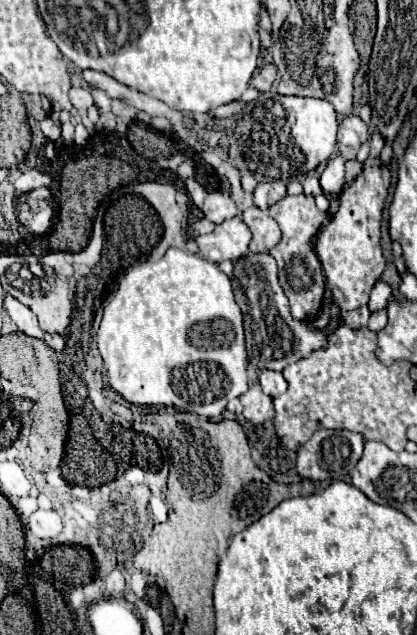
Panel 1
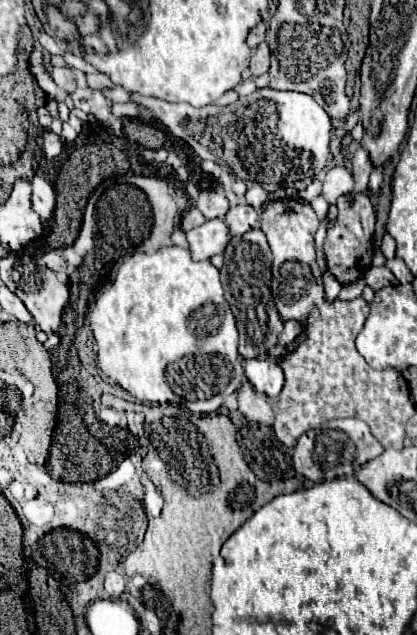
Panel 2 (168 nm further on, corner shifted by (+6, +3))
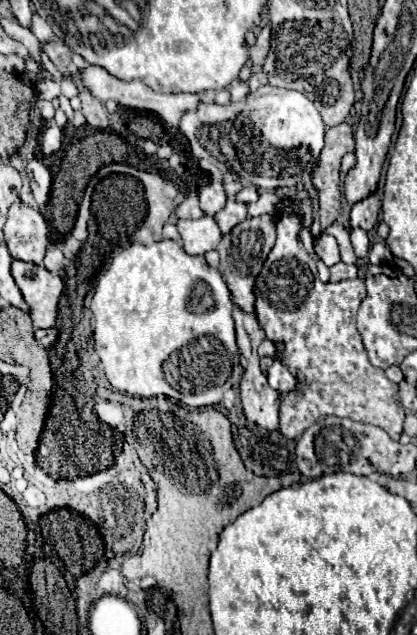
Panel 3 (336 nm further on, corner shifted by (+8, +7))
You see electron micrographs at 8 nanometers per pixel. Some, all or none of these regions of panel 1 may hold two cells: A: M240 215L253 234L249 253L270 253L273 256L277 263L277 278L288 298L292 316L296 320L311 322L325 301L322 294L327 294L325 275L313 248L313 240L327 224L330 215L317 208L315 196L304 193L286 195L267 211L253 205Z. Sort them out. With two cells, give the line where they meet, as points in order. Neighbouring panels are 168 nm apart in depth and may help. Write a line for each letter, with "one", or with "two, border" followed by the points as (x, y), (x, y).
A: two, border (267, 210), (267, 213), (276, 222), (280, 231), (280, 239), (269, 250), (270, 252)

